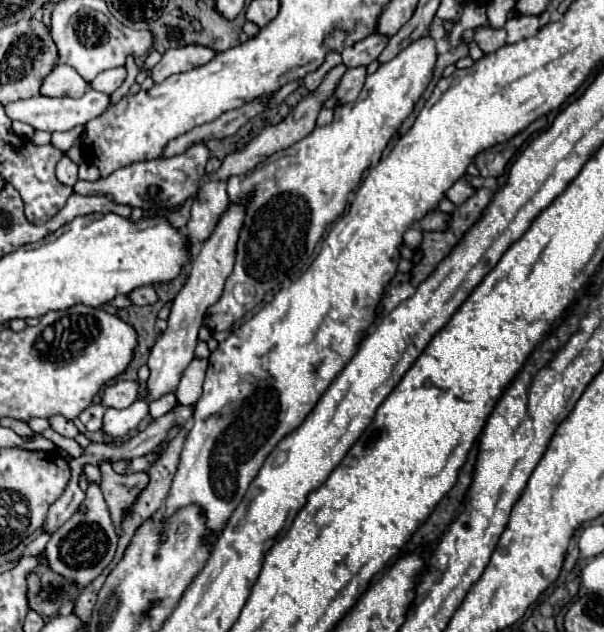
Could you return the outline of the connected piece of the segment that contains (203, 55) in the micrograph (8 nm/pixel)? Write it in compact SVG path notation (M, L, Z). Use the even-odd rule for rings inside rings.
M187 45L187 47L181 47L181 49L169 49L163 55L163 59L153 67L151 77L153 77L155 83L161 83L169 75L201 67L201 65L209 63L213 57L215 57L215 51L201 47L201 45Z

